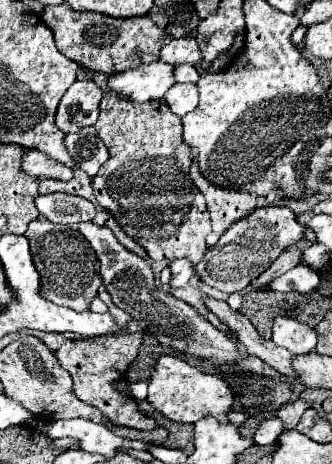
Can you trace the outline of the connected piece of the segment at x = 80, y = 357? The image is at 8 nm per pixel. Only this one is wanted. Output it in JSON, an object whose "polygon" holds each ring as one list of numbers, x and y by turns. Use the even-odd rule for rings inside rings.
{"polygon":[[142,331,138,333,114,333,102,335,94,339,80,339,80,341,64,341,56,351,60,365,72,375,74,379,74,393,84,403,90,403,102,411,114,425,124,425,132,429,154,429,156,421,142,415,134,397,128,393,120,393,116,383,126,377,126,369,136,359,140,345,142,345]]}

